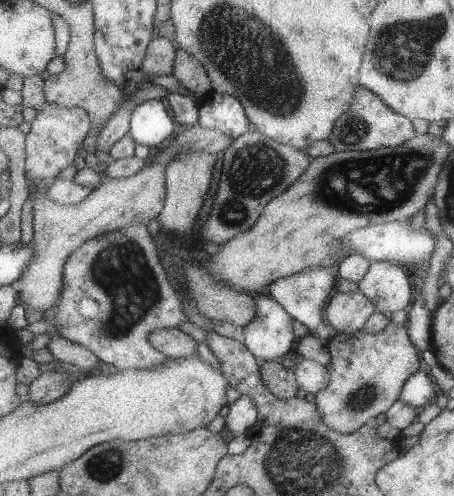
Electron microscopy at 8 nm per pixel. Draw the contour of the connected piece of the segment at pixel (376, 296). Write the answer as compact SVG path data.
M376 262L361 281L360 289L380 311L402 311L414 301L414 279L408 267L396 262Z

